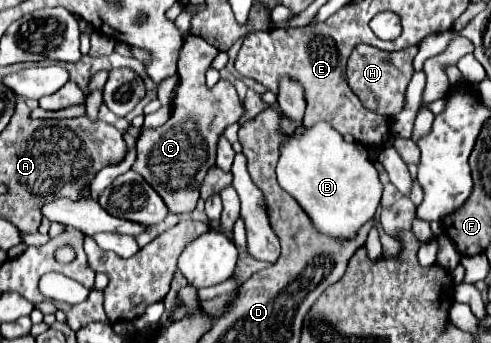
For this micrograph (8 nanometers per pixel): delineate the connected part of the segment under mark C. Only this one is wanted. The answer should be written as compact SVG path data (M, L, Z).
M190 36L178 60L180 86L172 100L172 114L168 122L160 128L146 130L138 136L136 162L132 170L138 172L166 202L170 214L192 212L198 202L198 186L206 176L206 170L214 166L218 134L232 122L238 122L244 114L244 104L240 102L236 88L228 80L218 80L216 86L208 88L204 74L206 68L216 58L218 50L198 36Z

